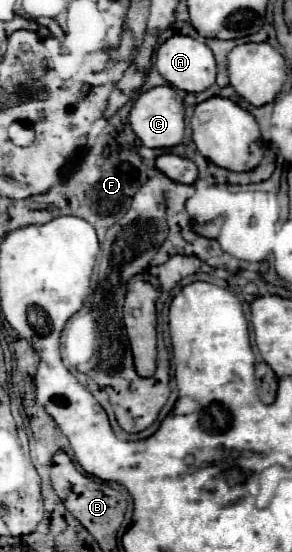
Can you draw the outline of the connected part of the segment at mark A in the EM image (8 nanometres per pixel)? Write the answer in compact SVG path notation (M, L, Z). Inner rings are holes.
M174 34L156 50L156 68L160 76L178 90L184 92L202 92L208 90L216 80L216 62L212 58L212 50L196 38Z

